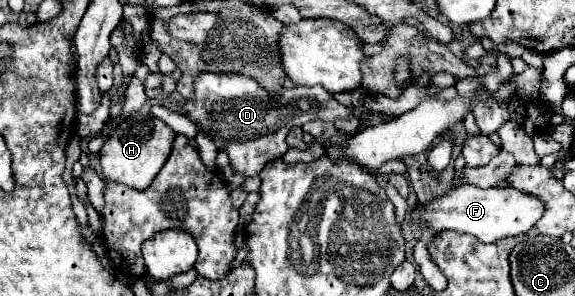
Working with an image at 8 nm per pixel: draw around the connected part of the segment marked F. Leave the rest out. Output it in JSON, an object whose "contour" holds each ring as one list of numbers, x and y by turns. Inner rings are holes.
{"contour":[[461,185,451,189,447,195,431,201,419,217,423,227,433,227,435,231,459,231,471,233,483,243,493,243,503,237,517,237,527,233,545,213,545,203,541,197,517,191,513,187,493,187,493,189,477,189,475,185]]}

